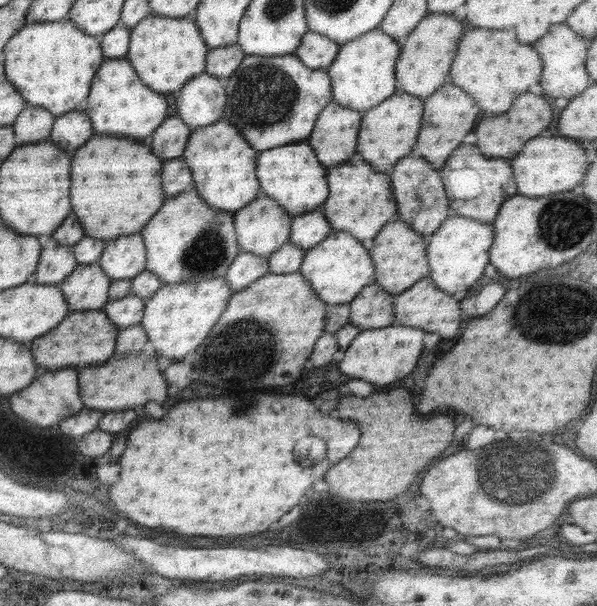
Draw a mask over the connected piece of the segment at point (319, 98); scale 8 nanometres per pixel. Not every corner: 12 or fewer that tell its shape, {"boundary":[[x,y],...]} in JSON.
{"boundary":[[245,56],[222,121],[262,152],[306,141],[330,75]]}

